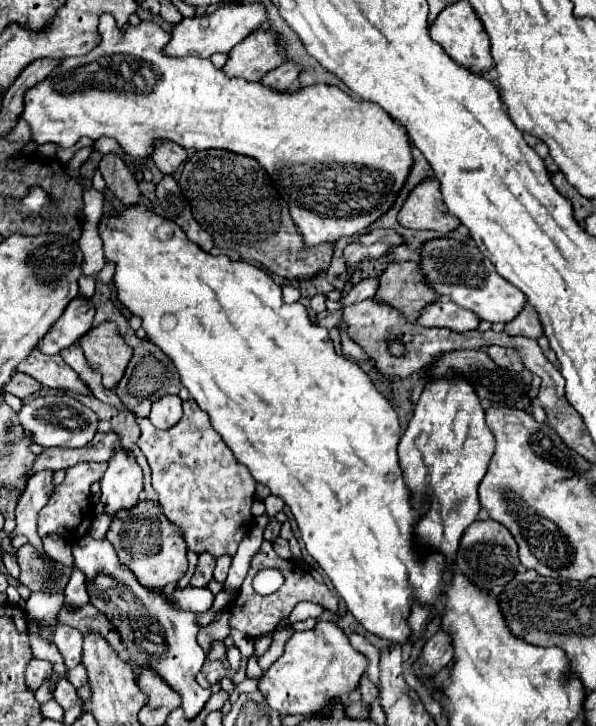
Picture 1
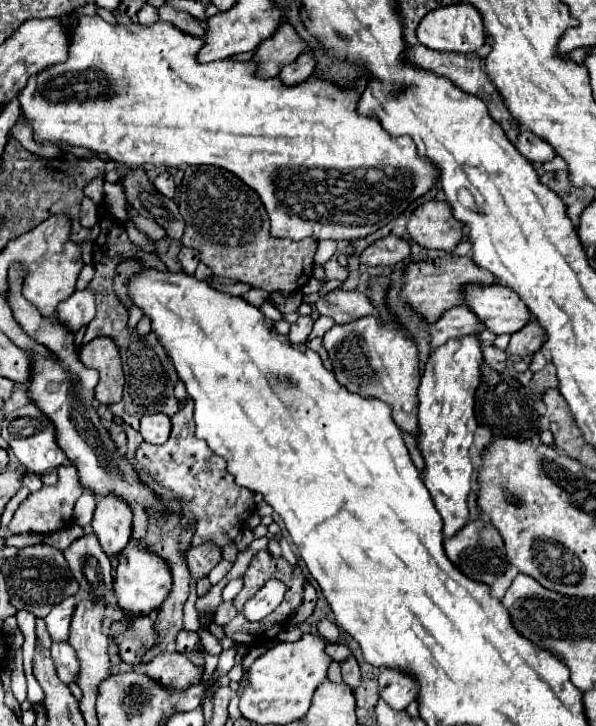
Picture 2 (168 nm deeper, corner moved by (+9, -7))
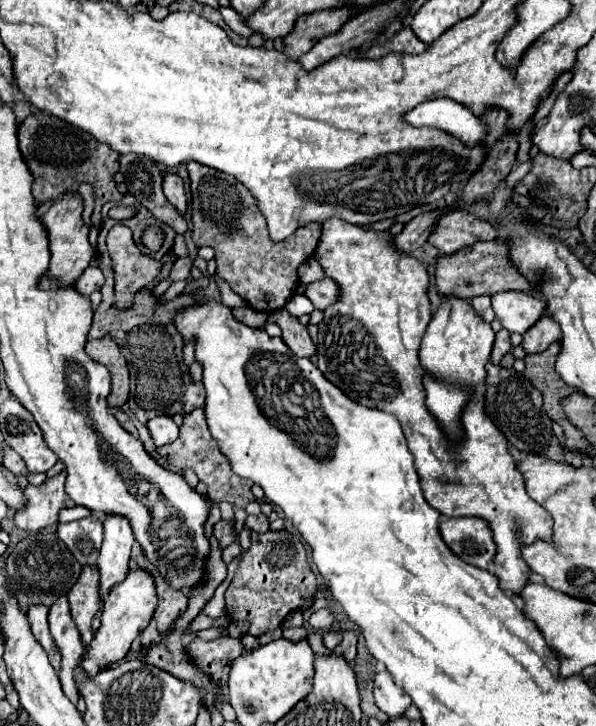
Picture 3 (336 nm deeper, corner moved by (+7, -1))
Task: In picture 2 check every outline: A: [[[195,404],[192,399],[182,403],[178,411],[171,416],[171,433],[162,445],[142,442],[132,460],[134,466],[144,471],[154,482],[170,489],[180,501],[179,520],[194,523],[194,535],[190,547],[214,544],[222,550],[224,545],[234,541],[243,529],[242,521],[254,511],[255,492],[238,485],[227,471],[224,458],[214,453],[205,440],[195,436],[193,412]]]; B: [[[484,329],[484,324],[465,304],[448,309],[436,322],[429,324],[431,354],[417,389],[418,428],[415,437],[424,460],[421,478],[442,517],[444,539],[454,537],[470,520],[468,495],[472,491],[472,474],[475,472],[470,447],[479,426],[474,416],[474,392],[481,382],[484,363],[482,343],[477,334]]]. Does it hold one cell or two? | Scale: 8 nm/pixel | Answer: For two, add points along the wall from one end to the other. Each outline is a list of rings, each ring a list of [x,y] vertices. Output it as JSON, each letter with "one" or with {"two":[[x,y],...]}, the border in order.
{"A":"one","B":{"two":[[476,336],[467,334],[457,338],[450,338],[431,352]]}}

